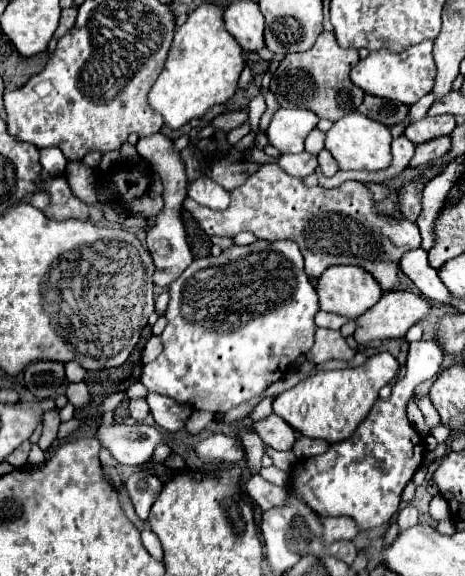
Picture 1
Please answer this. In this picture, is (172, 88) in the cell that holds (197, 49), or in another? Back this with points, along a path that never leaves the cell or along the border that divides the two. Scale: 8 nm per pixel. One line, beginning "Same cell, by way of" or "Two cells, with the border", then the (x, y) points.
Same cell, by way of (180, 72)

